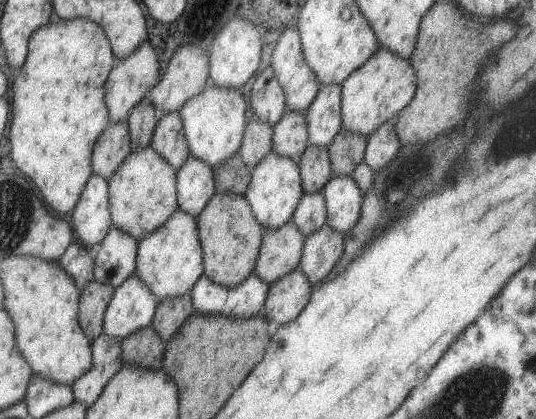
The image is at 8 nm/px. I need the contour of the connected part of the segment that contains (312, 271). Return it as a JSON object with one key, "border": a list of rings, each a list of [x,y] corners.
{"border":[[[325,223],[305,239],[299,268],[315,286],[329,274],[342,257],[344,236]]]}

